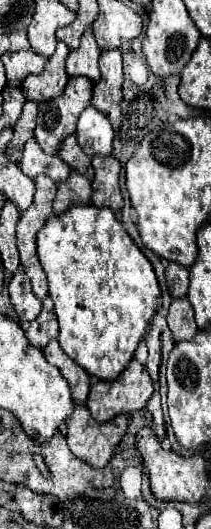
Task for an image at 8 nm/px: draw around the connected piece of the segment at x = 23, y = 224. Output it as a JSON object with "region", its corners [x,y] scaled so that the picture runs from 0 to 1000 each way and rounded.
{"region":[[[223,331],[166,335],[166,353],[175,353],[175,365],[156,372],[147,391],[100,403],[100,414],[81,422],[81,467],[100,478],[100,501],[118,505],[118,516],[156,535],[156,554],[204,569],[232,554],[232,531],[175,490],[166,444],[185,429],[251,406],[242,380],[261,372],[270,353]]]}

